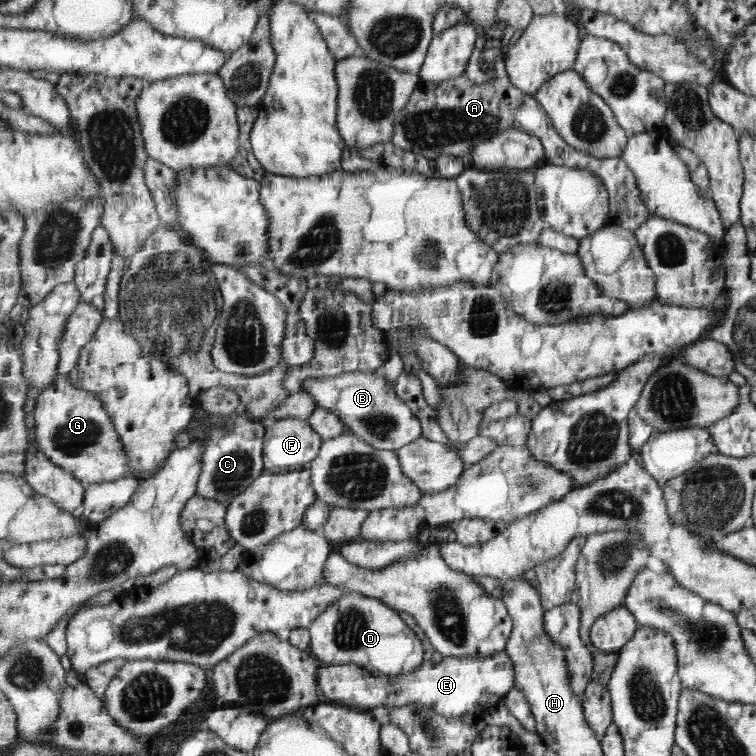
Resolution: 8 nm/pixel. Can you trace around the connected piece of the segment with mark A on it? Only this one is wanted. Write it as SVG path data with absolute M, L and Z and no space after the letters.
M499 47L494 57L497 74L485 83L475 83L465 76L439 82L421 80L405 109L397 115L392 140L394 145L408 153L421 155L429 163L443 153L466 158L481 141L511 128L528 131L540 138L544 143L547 163L587 169L595 157L565 141L536 97L525 94L511 82L505 57L504 49Z

